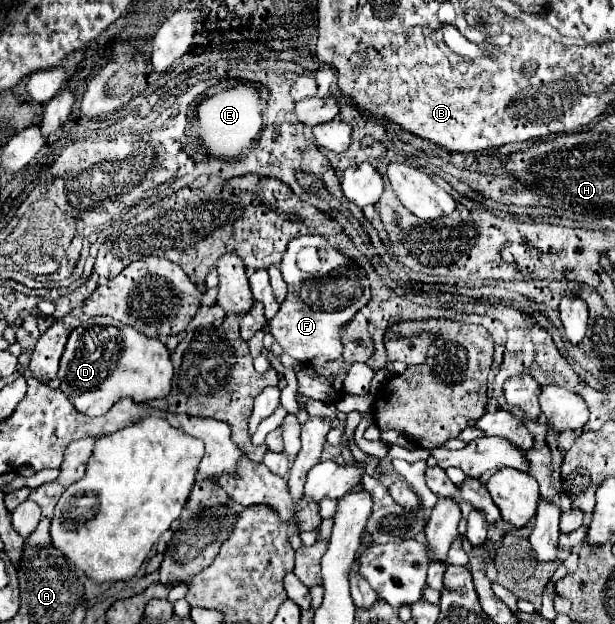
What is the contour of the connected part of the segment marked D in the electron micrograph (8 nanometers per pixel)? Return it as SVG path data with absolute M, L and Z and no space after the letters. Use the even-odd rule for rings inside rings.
M97 316L71 332L57 378L61 380L61 392L69 396L77 412L97 418L121 398L131 398L137 404L165 398L171 390L173 366L169 350L159 338L147 338L113 318Z

